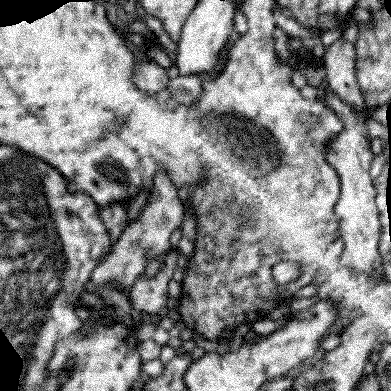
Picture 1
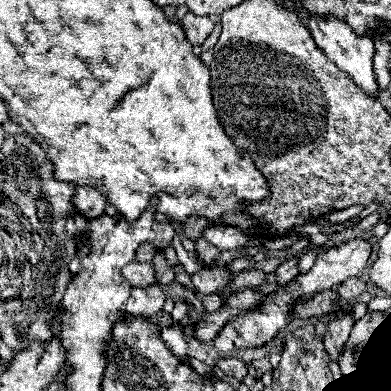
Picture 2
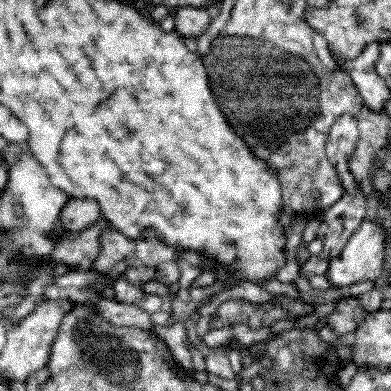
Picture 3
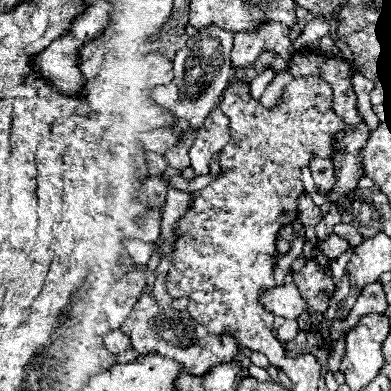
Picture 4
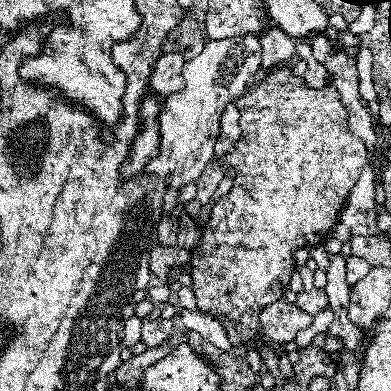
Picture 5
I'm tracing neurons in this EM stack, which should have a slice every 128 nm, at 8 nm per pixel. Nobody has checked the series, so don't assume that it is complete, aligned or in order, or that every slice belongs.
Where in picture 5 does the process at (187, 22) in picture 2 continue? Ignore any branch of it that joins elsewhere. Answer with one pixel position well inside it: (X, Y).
(168, 77)

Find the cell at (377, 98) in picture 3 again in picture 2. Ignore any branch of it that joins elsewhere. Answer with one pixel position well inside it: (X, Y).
(336, 39)

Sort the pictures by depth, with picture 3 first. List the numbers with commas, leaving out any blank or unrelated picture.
3, 2, 1, 5, 4

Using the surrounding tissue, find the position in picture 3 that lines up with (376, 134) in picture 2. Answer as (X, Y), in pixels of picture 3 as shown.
(368, 123)

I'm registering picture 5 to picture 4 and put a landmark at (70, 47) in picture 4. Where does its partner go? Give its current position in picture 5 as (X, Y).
(98, 40)

